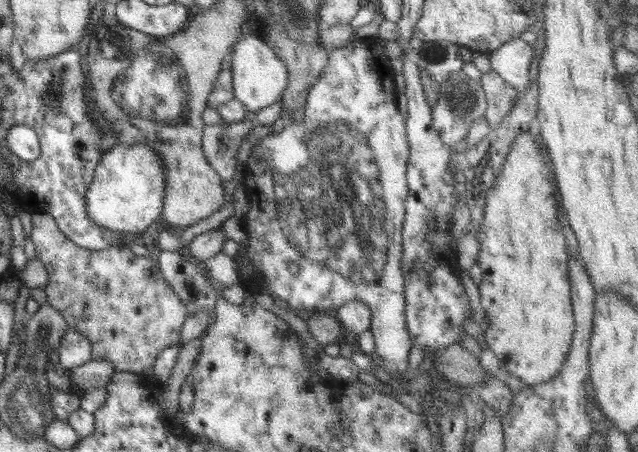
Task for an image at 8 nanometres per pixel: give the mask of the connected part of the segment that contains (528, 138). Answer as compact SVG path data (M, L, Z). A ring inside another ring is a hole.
M537 126L516 136L506 162L486 196L484 219L478 234L479 257L482 269L479 284L480 305L485 311L488 326L482 333L483 344L492 350L509 374L528 386L538 386L558 376L570 352L575 330L571 287L568 277L568 242L558 221L557 192L550 181L550 158L542 156Z

